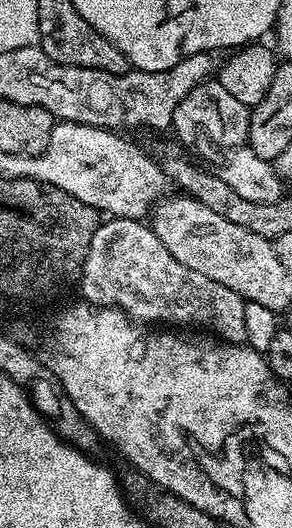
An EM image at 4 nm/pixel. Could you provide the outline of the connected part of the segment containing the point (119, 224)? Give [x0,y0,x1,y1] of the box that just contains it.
[78,219,246,344]

